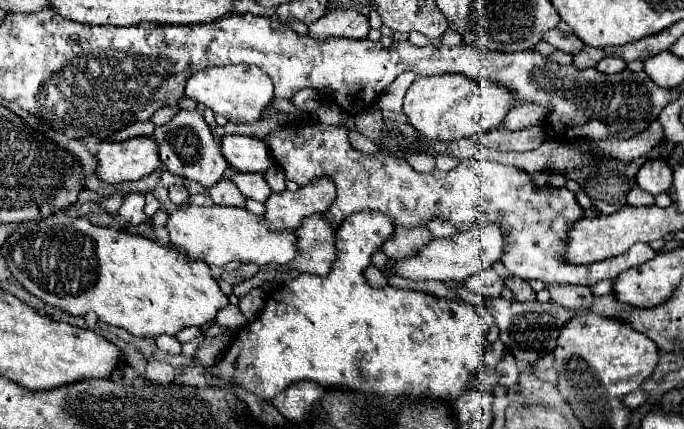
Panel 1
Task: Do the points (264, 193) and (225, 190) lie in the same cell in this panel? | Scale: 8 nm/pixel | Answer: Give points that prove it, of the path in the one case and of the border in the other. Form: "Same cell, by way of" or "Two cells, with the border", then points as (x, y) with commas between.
Two cells, with the border (230, 176), (231, 180), (236, 184), (236, 187), (238, 187), (238, 189), (240, 189), (240, 191), (244, 195), (246, 195), (247, 199)

